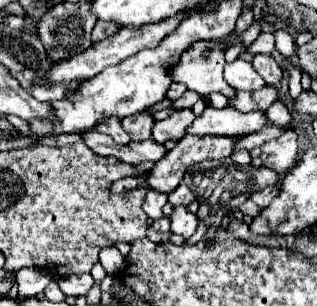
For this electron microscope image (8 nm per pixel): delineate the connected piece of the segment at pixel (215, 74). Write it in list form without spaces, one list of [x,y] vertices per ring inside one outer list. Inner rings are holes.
[[[195,42],[195,46],[181,54],[181,62],[169,70],[169,76],[173,82],[185,84],[199,96],[221,92],[227,98],[233,98],[235,90],[225,82],[223,66],[225,58],[221,42]]]

